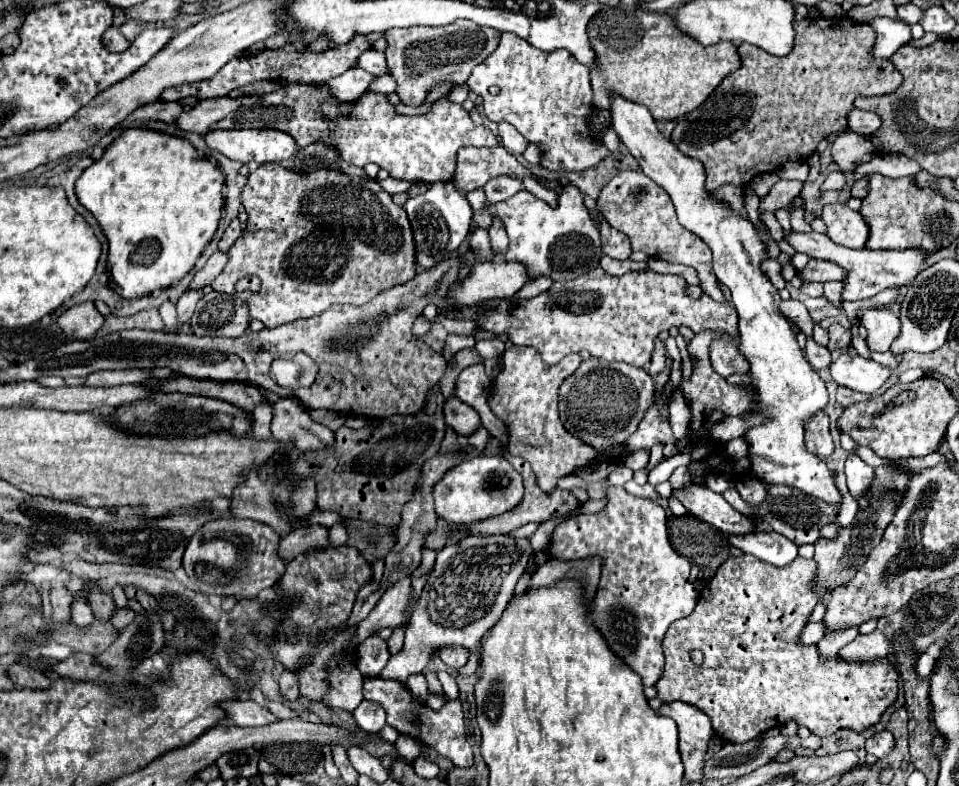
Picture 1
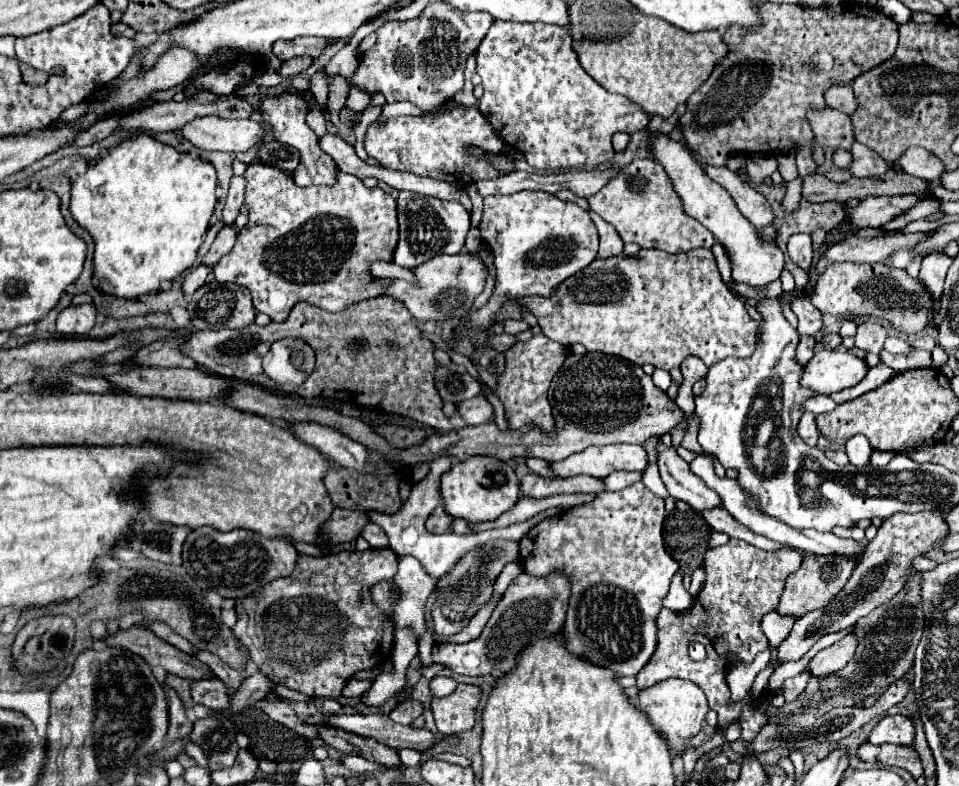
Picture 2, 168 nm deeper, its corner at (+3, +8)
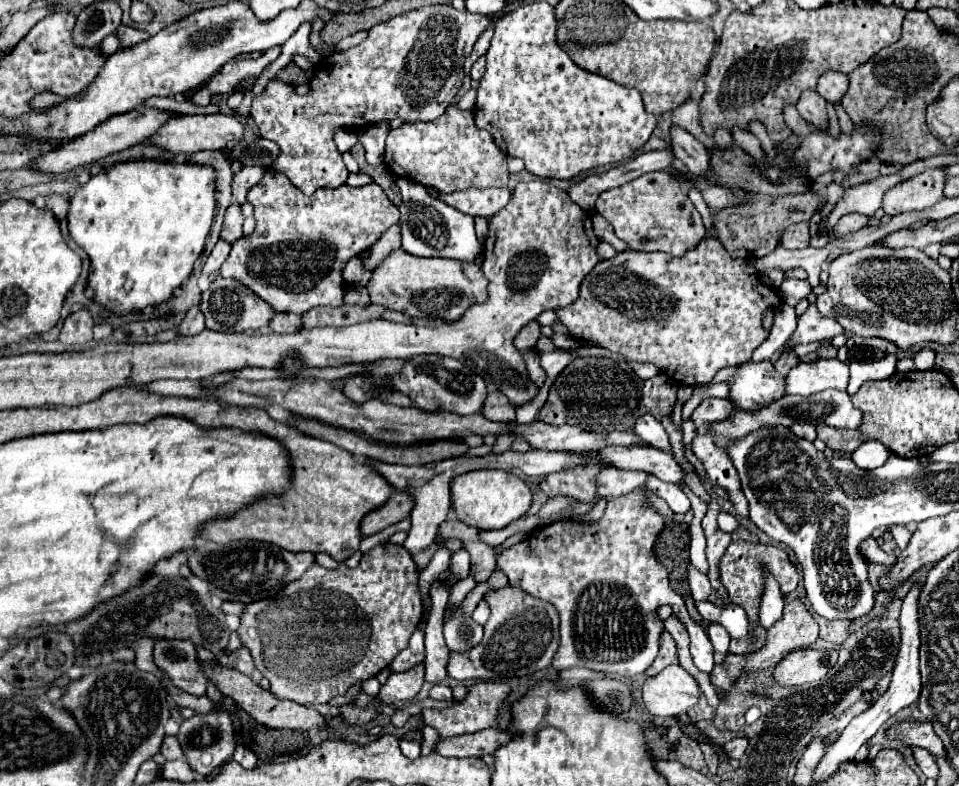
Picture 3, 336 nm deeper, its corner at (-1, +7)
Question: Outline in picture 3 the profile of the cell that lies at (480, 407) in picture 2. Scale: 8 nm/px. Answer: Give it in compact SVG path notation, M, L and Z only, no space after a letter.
M498 390L488 394L488 398L484 402L484 408L482 408L482 414L488 420L502 420L502 422L514 422L516 420L516 408Z

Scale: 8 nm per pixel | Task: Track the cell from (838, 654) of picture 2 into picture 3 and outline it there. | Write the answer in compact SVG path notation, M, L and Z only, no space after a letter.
M794 650L776 664L772 672L772 682L778 686L800 686L816 682L826 676L826 672L836 664L836 650Z

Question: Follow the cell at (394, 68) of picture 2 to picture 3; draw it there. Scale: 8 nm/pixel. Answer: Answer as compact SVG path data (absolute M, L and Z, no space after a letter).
M446 4L426 6L376 24L372 30L368 30L368 38L350 50L324 56L322 62L314 66L312 78L308 82L310 92L304 96L298 96L290 84L274 78L268 84L266 92L254 98L250 110L256 124L260 126L262 138L276 142L280 148L280 154L276 162L272 162L272 168L292 178L292 182L296 182L296 186L308 196L318 188L338 188L340 184L344 184L350 172L346 170L342 154L334 144L334 132L340 128L364 130L372 124L392 118L402 118L404 122L412 124L430 122L442 116L462 86L464 58L472 52L474 42L488 24L490 16L484 14L472 14L468 10L460 12Z

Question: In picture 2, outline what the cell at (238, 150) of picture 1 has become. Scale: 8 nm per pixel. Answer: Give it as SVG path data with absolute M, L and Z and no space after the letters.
M198 117L180 131L192 145L206 151L248 151L264 143L266 131L254 119Z

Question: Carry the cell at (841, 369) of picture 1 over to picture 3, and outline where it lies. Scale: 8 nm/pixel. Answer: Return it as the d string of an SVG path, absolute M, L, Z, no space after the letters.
M838 358L800 362L786 374L786 394L812 396L828 388L846 390L848 376L848 366Z

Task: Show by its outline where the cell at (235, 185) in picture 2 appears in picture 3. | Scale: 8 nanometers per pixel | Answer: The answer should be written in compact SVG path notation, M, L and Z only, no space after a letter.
M242 166L240 172L234 174L234 182L232 182L232 196L238 204L246 202L246 194L252 186L256 186L256 182L260 182L260 178L264 176L268 168L266 166Z

